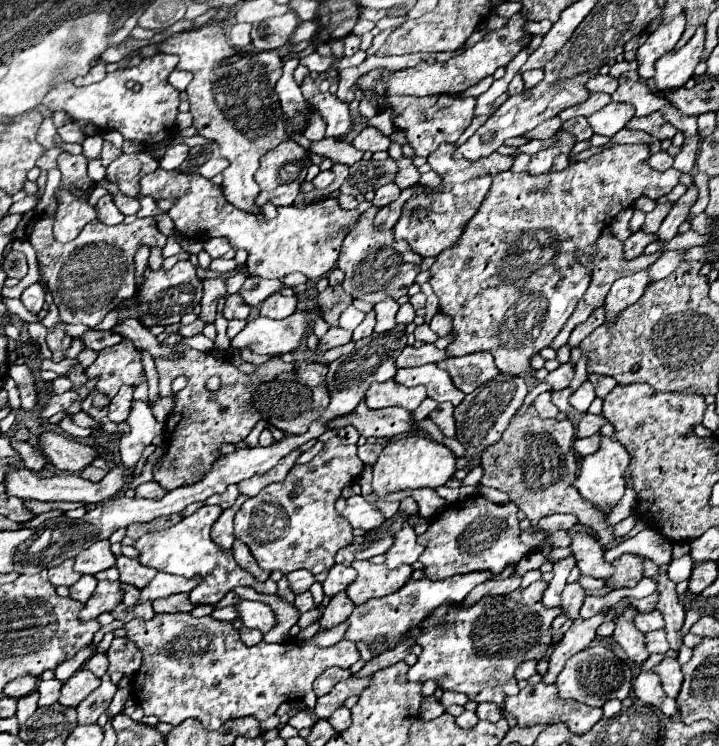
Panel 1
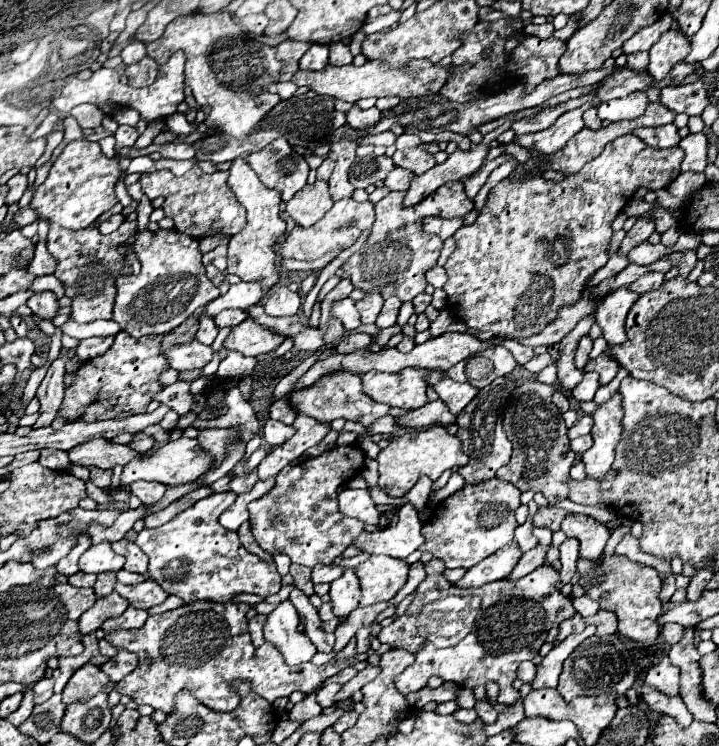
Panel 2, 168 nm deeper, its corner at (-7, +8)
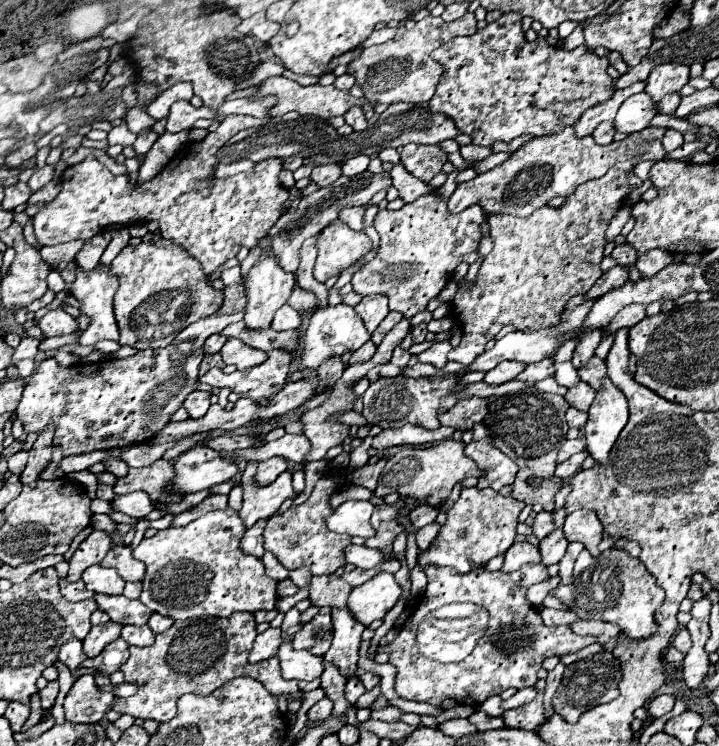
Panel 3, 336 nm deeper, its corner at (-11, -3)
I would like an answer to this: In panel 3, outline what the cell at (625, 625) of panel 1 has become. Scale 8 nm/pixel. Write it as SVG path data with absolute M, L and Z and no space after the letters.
M584 549L574 565L574 581L570 585L558 585L552 595L568 605L576 615L580 615L580 619L616 623L622 635L636 641L648 639L658 631L654 613L664 601L664 591L648 573L644 563L620 549L602 551L600 559L592 559L592 555Z

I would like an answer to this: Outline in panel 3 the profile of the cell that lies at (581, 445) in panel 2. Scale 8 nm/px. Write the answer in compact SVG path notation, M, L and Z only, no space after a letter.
M582 451L582 453L572 455L570 459L566 459L564 463L560 463L560 465L556 467L556 475L558 475L560 479L570 479L572 475L576 475L576 473L582 469L582 463L584 463L586 457L588 457L588 451Z

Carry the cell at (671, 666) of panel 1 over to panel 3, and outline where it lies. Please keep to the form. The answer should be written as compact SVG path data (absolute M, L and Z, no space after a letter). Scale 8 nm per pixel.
M658 695L650 701L648 711L652 717L662 717L666 713L670 713L674 707L674 695Z

